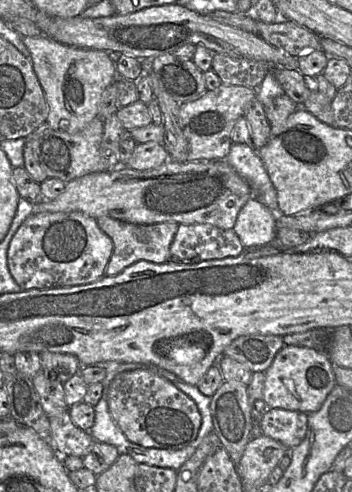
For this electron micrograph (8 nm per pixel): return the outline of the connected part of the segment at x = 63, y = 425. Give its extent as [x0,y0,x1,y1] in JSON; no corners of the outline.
[48,411,94,458]

